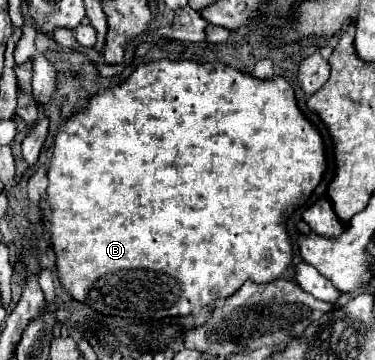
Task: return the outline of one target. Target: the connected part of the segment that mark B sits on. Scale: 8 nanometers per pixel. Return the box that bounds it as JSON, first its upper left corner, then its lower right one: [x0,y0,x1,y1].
[39,60,325,320]

